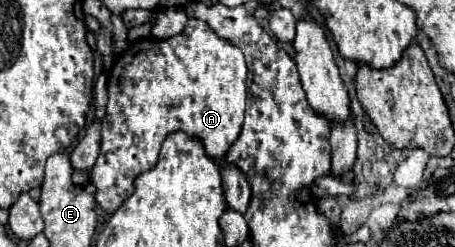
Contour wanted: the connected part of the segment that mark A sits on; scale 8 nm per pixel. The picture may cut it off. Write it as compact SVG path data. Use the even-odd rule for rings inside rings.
M190 18L184 32L158 40L158 38L142 38L128 46L124 56L118 56L114 68L108 76L108 106L106 120L102 122L102 142L100 156L90 170L90 180L96 186L96 202L98 206L112 214L116 212L124 200L134 190L134 180L156 166L160 146L164 138L172 132L186 132L192 138L198 138L204 144L204 150L210 158L222 158L232 142L238 138L242 122L244 122L244 102L246 102L246 62L242 50L232 46L230 42L218 38L214 30L202 20Z

